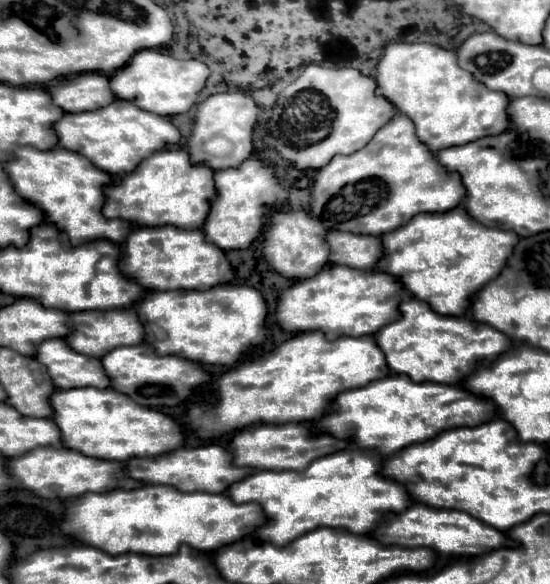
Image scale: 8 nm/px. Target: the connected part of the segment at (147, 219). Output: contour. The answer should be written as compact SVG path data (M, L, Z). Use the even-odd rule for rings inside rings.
M185 149L175 151L159 151L141 165L119 179L115 187L105 189L105 217L123 219L141 227L161 227L175 225L181 229L201 229L213 199L217 197L217 189L213 183L213 169L207 165L191 163L191 155Z

